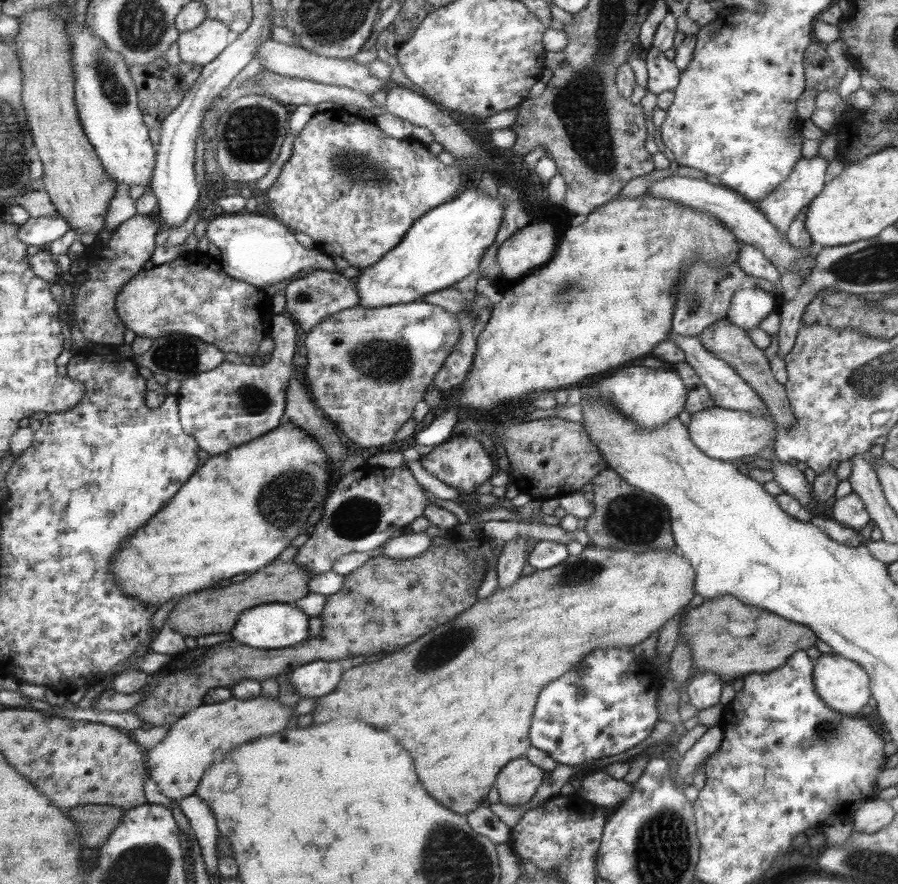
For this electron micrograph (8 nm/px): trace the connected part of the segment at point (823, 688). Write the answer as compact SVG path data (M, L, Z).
M822 654L815 659L813 678L815 694L826 703L827 708L839 714L855 714L859 708L869 704L870 684L867 684L867 673L858 663L837 654Z

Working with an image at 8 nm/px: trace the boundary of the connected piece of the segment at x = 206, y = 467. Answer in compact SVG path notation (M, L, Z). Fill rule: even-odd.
M291 422L247 444L210 455L175 496L155 513L155 518L151 517L151 522L123 542L123 548L115 554L111 564L119 588L123 594L139 600L139 604L157 608L171 598L205 590L235 574L254 573L265 568L290 547L291 540L299 534L297 526L305 524L315 504L327 496L329 465L331 458L327 458L323 446Z

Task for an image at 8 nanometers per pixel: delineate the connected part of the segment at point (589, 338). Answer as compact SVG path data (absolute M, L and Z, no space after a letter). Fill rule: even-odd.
M639 195L633 199L619 197L611 199L609 202L595 207L593 211L586 214L586 220L578 226L569 226L567 230L560 230L563 234L559 237L553 257L543 267L523 276L520 280L510 284L510 290L505 292L503 299L494 304L489 314L487 324L481 330L478 339L477 350L474 358L471 358L471 369L467 372L467 377L459 384L459 398L457 398L456 412L461 416L463 412L487 411L493 409L501 403L507 403L511 399L522 397L525 400L527 392L539 392L550 390L555 391L557 388L567 388L571 384L577 384L581 378L605 372L609 368L617 368L629 360L639 358L639 356L650 355L651 350L659 343L667 341L670 331L672 331L671 318L674 314L675 286L680 282L679 276L688 270L688 267L695 261L695 258L701 258L701 261L709 268L727 267L728 265L737 264L739 248L737 238L731 234L731 231L721 227L721 223L705 213L691 207L685 207L677 201L653 197L653 195Z

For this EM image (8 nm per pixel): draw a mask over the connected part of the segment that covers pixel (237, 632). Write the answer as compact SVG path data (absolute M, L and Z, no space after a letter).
M267 603L244 610L235 621L231 630L231 638L245 646L257 649L285 649L305 641L309 637L309 616L303 614L298 607L289 603Z

